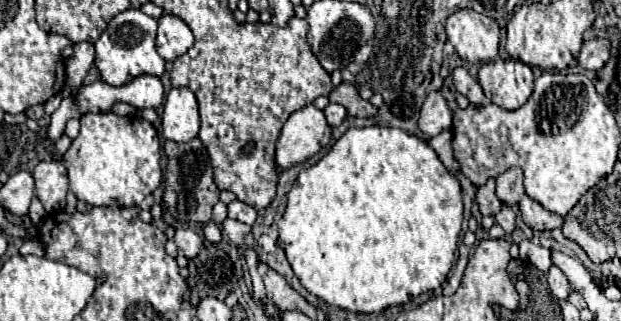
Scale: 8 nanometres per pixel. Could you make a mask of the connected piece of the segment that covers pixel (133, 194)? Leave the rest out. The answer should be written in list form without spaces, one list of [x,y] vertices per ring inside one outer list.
[[[85,113],[81,117],[81,131],[61,157],[61,163],[69,171],[69,189],[77,199],[87,201],[89,205],[115,205],[115,201],[119,205],[139,205],[162,184],[160,152],[160,139],[153,123],[139,117],[119,117],[115,113]]]

